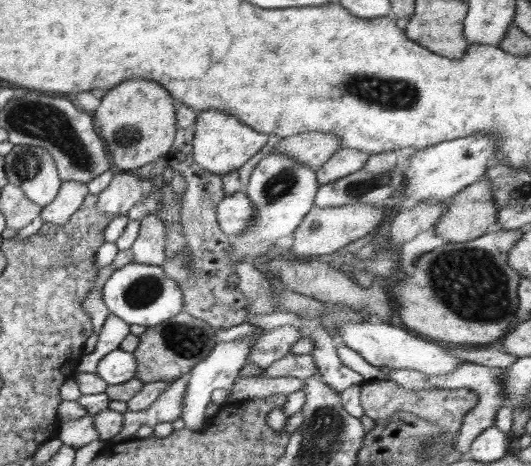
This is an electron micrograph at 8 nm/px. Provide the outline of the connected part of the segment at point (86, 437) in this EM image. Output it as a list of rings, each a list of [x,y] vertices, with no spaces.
[[[83,415],[73,420],[60,420],[56,436],[62,440],[63,444],[77,450],[89,442],[99,440],[99,431],[93,425],[92,415]]]

